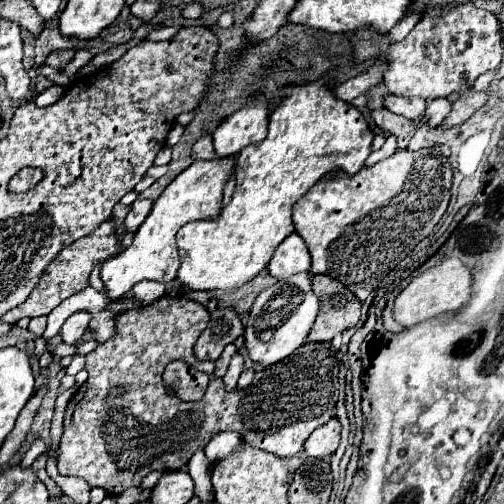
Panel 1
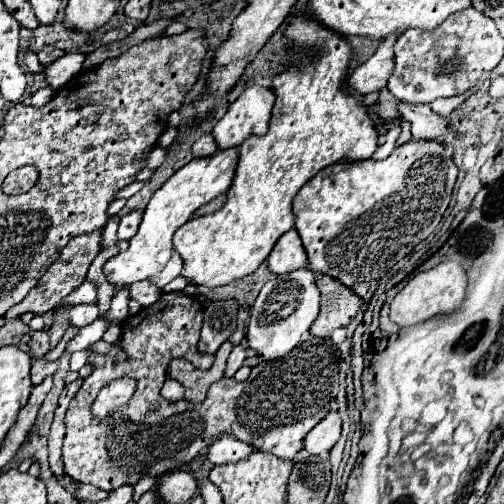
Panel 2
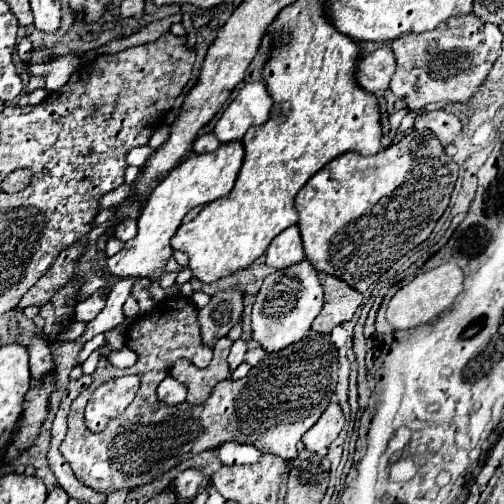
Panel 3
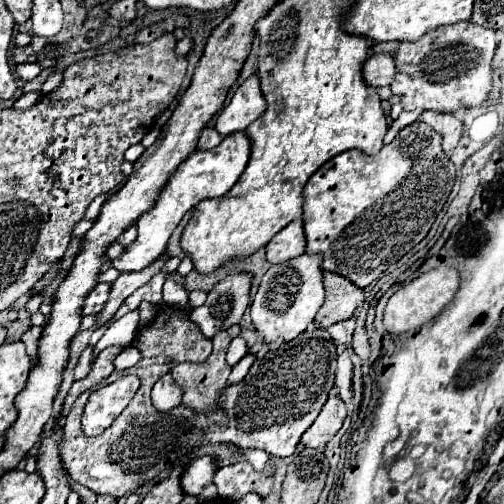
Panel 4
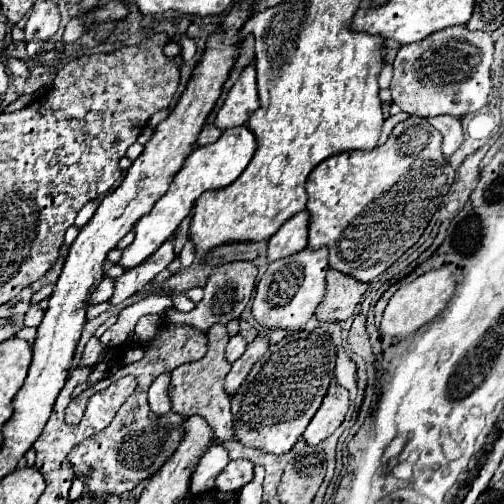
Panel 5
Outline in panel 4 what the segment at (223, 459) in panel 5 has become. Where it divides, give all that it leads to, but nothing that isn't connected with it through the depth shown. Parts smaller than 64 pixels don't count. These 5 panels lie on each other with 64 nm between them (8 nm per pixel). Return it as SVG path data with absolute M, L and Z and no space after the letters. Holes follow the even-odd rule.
M204 456L204 458L194 460L194 462L184 470L184 476L180 478L180 486L182 486L184 494L198 496L208 484L212 484L214 472L216 472L214 456Z

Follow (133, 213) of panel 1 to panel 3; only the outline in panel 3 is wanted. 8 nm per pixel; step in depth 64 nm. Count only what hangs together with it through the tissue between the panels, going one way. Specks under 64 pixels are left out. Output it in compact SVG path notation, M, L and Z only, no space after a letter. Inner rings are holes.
M128 216L128 218L124 218L118 226L116 226L116 238L118 240L122 240L122 242L128 242L128 240L132 240L134 236L136 236L136 222L138 222L138 218L136 216Z

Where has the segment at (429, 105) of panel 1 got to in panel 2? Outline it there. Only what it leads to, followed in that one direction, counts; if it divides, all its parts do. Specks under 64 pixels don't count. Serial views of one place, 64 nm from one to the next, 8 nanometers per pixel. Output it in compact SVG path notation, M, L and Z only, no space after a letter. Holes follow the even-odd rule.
M475 86L462 96L456 96L456 98L436 98L434 102L430 102L430 108L432 108L432 112L436 112L436 114L440 114L440 116L450 116L456 108L460 108L462 106L462 102L466 100L466 98L474 94L478 91L479 87Z

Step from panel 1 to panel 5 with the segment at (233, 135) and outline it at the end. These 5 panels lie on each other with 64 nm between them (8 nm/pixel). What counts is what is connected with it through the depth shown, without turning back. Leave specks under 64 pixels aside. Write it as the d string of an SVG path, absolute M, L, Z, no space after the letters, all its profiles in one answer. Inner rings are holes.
M248 66L238 82L232 86L224 106L220 108L216 116L216 128L228 130L242 126L250 120L250 116L260 108L258 90L256 90L256 70L254 66Z

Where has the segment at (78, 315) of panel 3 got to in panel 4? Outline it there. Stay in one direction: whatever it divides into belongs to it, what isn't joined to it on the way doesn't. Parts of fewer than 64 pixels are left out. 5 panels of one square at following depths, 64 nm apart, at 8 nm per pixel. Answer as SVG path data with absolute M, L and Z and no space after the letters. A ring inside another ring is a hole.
M96 284L96 288L86 296L84 304L82 304L82 316L90 316L90 314L98 314L110 294L110 284Z

